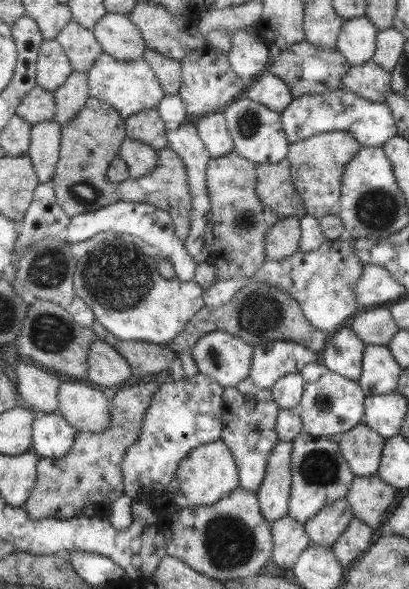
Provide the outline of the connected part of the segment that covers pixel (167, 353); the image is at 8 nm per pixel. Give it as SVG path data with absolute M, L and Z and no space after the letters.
M97 322L91 326L91 330L97 339L109 344L125 358L135 377L157 374L170 368L172 361L177 358L177 355L169 350L165 344L121 340Z

